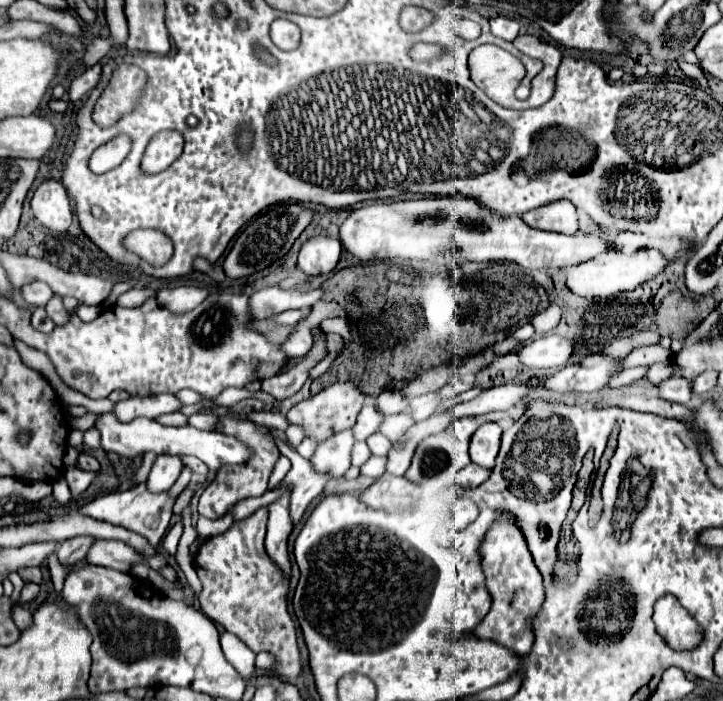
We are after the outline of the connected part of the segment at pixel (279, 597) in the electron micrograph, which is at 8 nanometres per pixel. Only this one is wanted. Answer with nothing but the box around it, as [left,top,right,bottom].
[195,507,302,677]

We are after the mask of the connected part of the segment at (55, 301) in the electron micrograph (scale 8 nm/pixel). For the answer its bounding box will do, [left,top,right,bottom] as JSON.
[45,295,69,325]

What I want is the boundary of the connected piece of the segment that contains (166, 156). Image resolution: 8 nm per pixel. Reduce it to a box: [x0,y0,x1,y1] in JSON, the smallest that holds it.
[143,130,183,173]

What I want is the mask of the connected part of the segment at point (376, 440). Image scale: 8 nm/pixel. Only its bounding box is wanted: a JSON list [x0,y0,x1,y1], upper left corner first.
[367,433,391,455]

